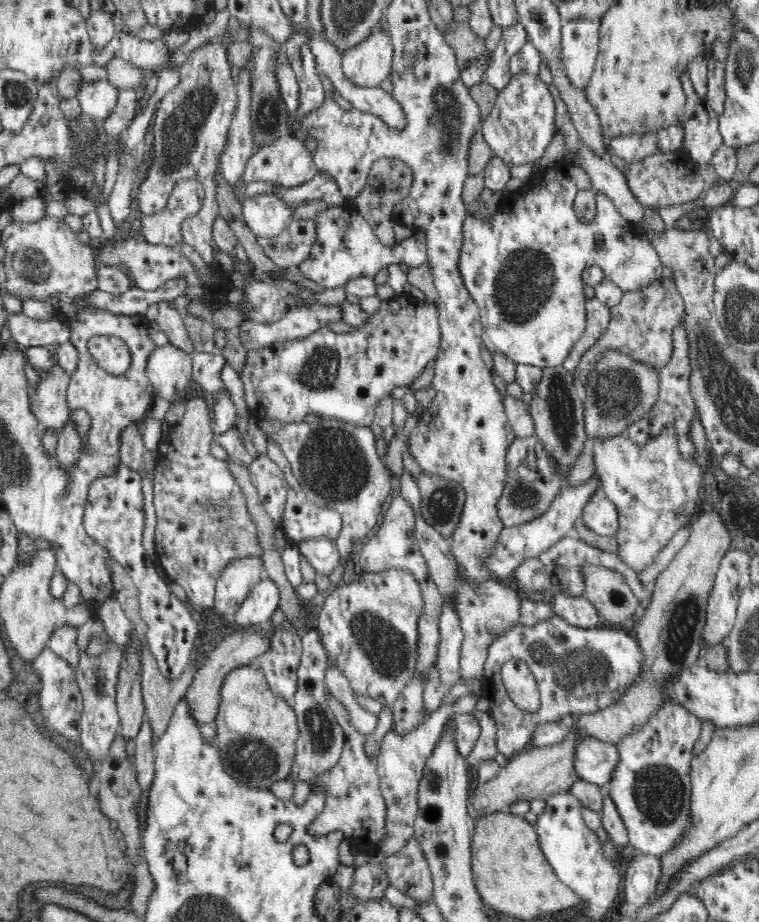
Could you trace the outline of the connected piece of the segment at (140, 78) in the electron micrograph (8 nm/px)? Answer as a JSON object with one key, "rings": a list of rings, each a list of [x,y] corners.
{"rings":[[[116,56],[110,58],[110,62],[107,62],[105,69],[107,70],[107,80],[117,89],[138,90],[142,86],[142,82],[153,74],[152,69],[141,69]]]}

